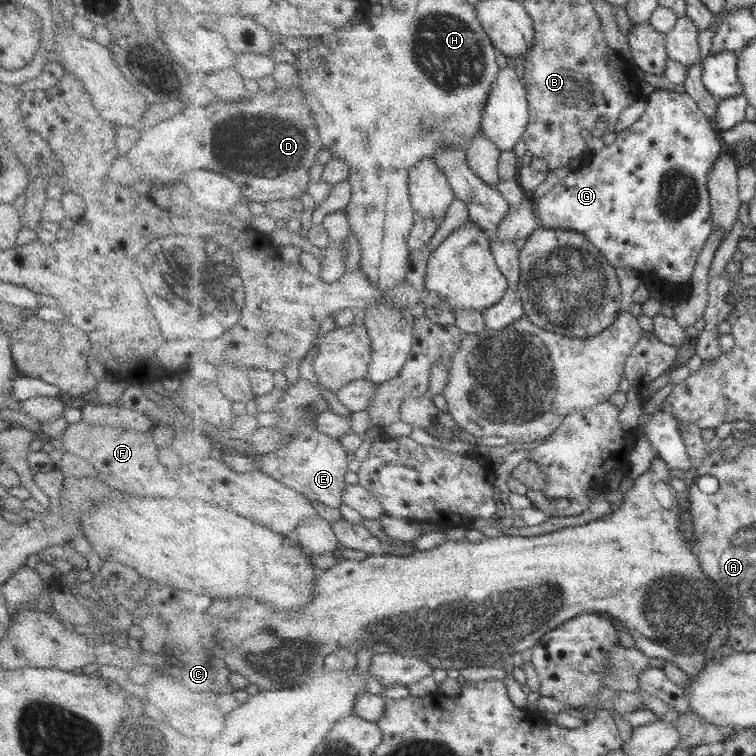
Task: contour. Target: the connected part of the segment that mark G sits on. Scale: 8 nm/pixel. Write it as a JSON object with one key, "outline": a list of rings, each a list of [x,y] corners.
{"outline":[[[652,90],[647,92],[647,107],[642,116],[631,126],[619,132],[615,141],[603,147],[597,154],[592,155],[589,164],[584,165],[579,171],[571,170],[571,173],[559,181],[547,195],[543,195],[535,201],[536,212],[542,220],[542,226],[550,229],[567,229],[580,232],[589,238],[590,242],[603,251],[607,260],[615,268],[631,267],[635,270],[655,272],[663,280],[669,282],[689,282],[694,275],[699,255],[706,245],[707,239],[715,231],[714,214],[710,203],[709,176],[711,167],[716,160],[727,151],[726,146],[721,146],[717,140],[717,130],[711,126],[709,117],[698,107],[698,101],[690,94],[673,92],[669,90]]]}

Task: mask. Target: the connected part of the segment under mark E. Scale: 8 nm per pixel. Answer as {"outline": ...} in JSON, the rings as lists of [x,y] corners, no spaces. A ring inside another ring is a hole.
{"outline":[[[298,379],[295,384],[285,388],[285,395],[273,408],[281,417],[281,423],[275,425],[273,430],[289,436],[289,443],[273,453],[262,454],[258,465],[261,472],[297,490],[307,499],[338,509],[344,504],[343,492],[347,488],[347,452],[343,450],[341,442],[315,427],[317,417],[329,410],[329,402],[323,398],[320,390],[321,386],[317,388],[306,379]]]}

